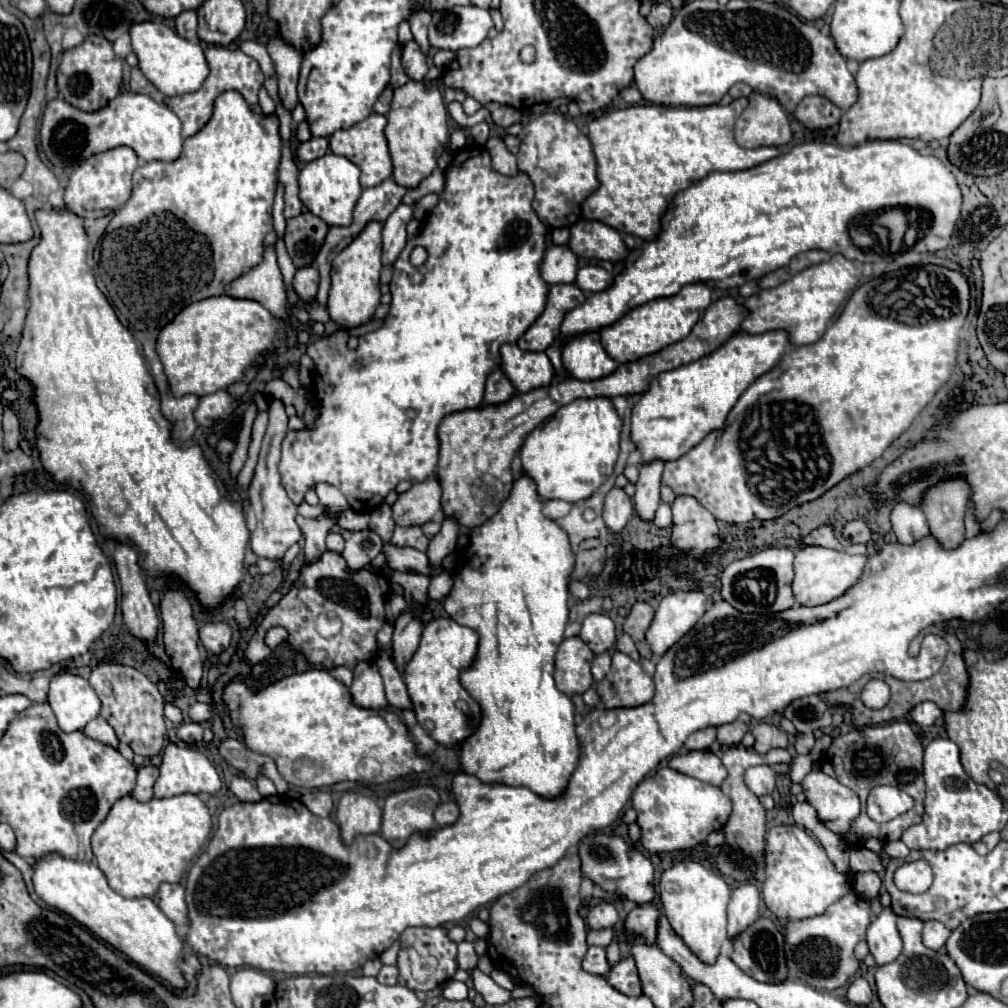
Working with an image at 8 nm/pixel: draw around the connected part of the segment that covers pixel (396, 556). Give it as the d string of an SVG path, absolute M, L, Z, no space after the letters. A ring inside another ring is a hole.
M383 543L381 553L387 559L387 567L395 569L395 571L417 571L417 573L425 573L431 575L431 567L427 561L427 555L411 549L411 547L399 547L393 543Z

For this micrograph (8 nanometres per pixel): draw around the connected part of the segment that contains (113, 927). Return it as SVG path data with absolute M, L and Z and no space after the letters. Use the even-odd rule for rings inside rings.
M47 853L33 865L35 893L51 907L71 915L75 921L93 931L99 939L125 953L135 963L161 975L171 985L183 989L185 979L179 969L183 957L183 941L177 937L173 923L161 913L153 899L125 899L115 893L93 861L75 861L59 853Z

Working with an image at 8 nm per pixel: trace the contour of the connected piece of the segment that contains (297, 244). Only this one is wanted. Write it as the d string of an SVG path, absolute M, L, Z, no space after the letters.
M303 213L287 219L283 241L295 267L315 265L315 255L325 241L327 229L329 225L313 213Z

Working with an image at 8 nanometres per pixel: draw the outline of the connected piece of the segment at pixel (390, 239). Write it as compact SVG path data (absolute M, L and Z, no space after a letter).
M401 203L383 223L383 265L393 265L407 241L407 221L413 219L411 205Z

